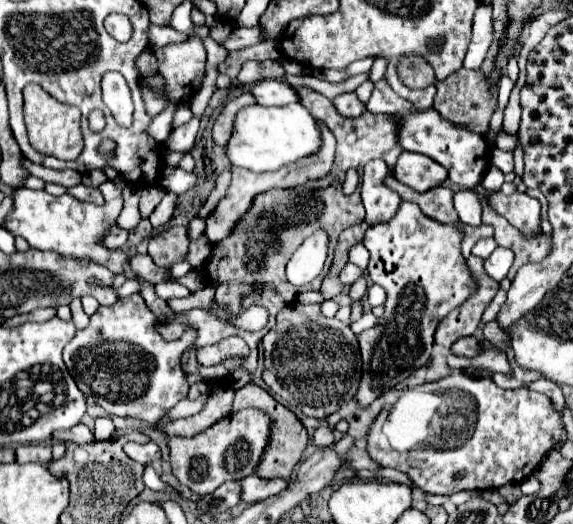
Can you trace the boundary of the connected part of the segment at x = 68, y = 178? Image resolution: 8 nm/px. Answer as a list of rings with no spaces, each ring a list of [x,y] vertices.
[[[33,166],[33,174],[43,178],[45,182],[53,182],[53,184],[61,184],[65,188],[77,186],[81,182],[81,172],[73,172],[73,170],[47,170],[43,166]]]

